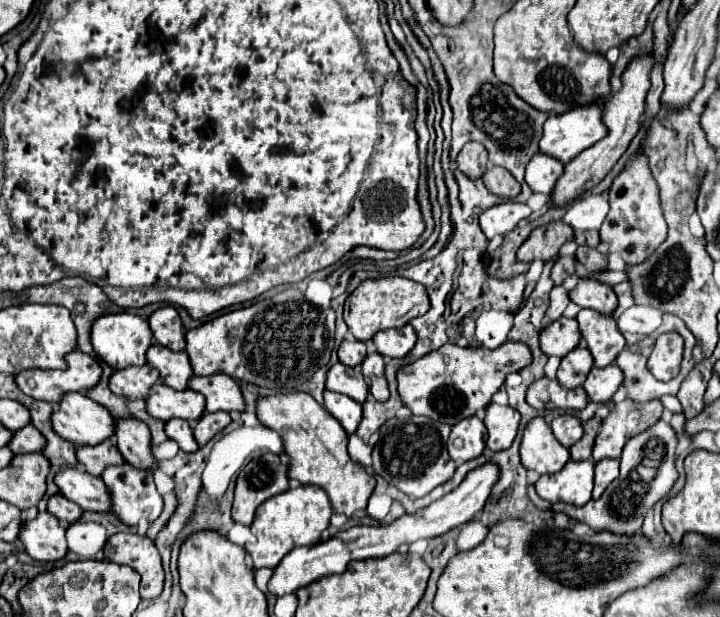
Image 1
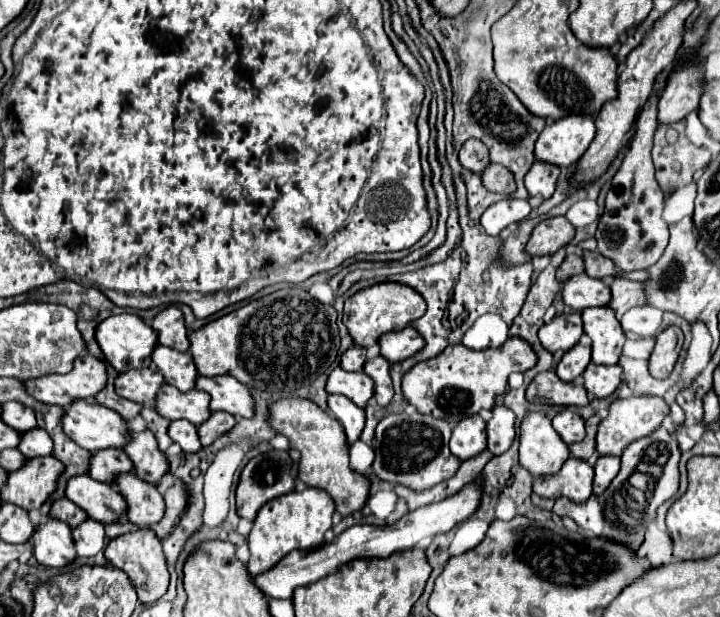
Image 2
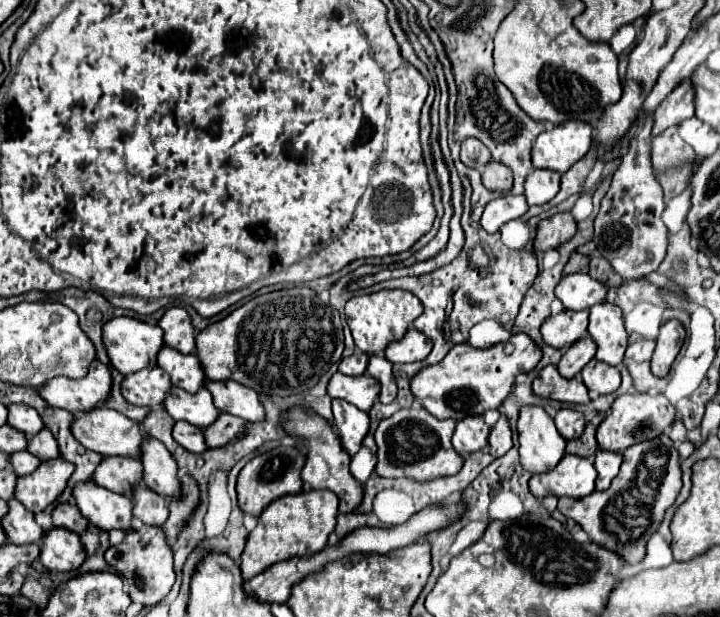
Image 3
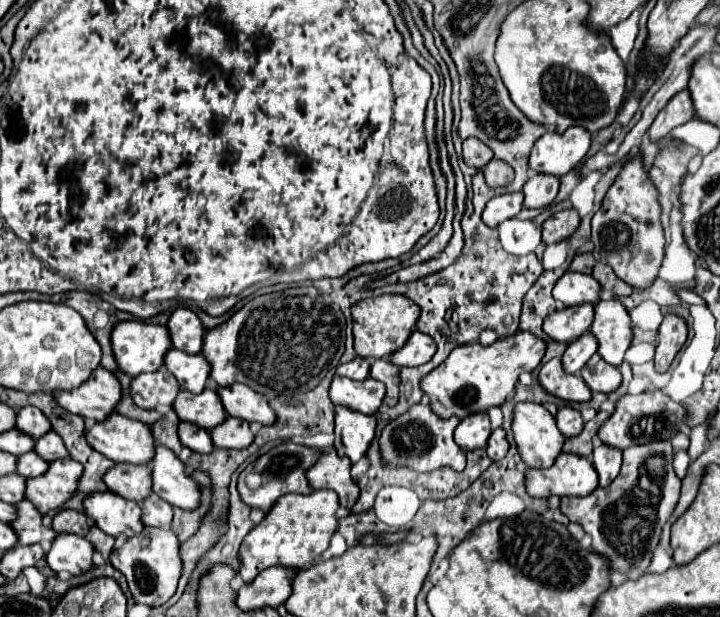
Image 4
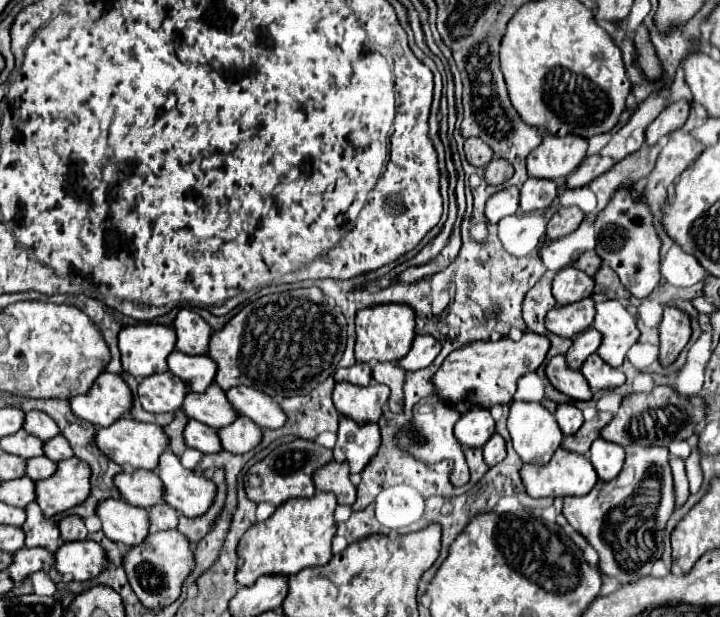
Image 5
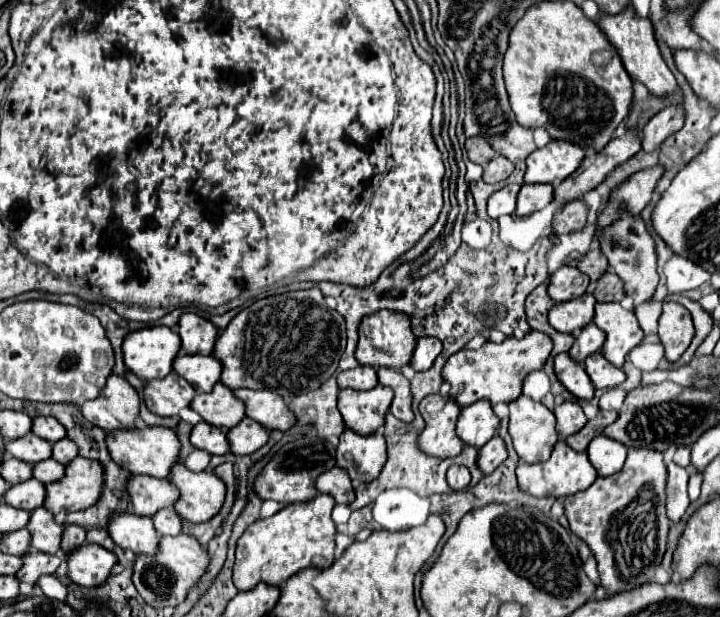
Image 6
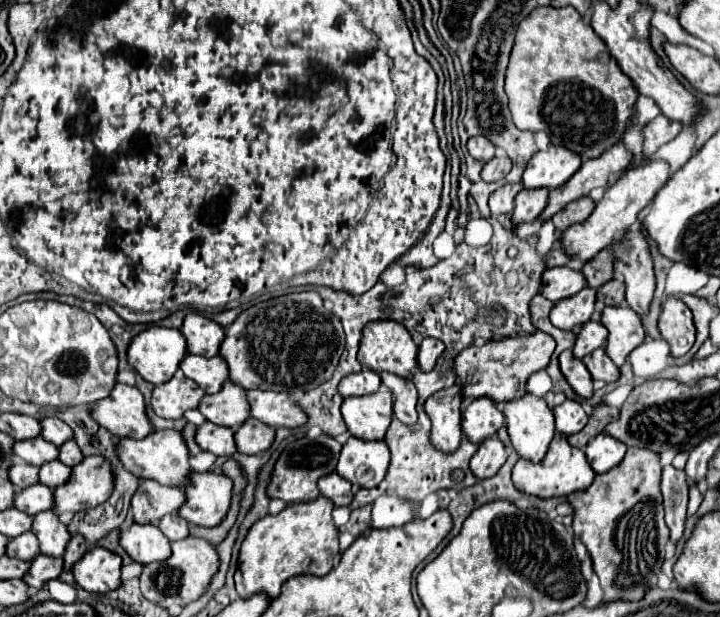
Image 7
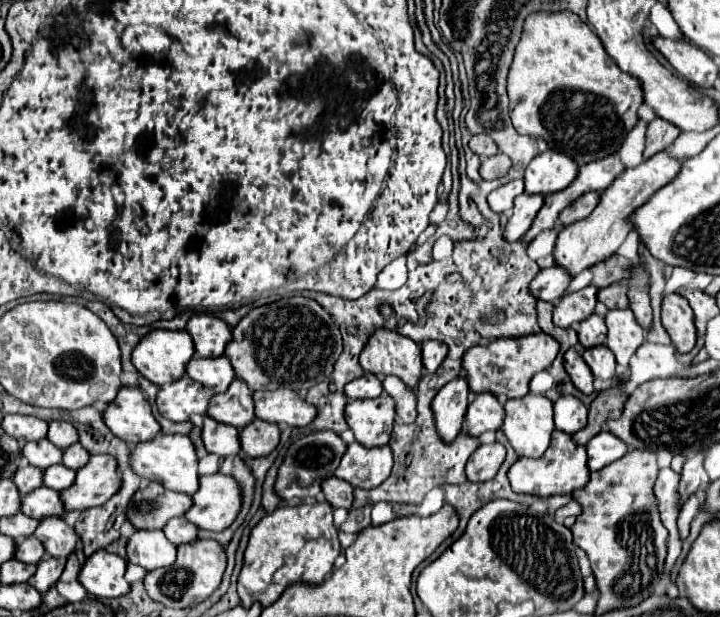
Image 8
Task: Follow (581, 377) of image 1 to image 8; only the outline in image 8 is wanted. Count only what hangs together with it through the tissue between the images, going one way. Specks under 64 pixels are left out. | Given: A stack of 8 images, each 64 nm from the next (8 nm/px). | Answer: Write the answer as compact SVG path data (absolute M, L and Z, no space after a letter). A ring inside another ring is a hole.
M590 314L590 318L580 322L578 328L578 338L580 344L584 348L592 348L592 346L600 346L606 342L606 324L604 318L598 314Z

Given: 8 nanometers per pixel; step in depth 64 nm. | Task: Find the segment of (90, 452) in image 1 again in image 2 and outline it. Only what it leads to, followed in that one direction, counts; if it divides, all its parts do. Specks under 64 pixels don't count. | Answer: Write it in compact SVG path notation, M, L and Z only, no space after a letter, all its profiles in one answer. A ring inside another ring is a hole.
M100 450L90 460L90 476L98 482L114 484L114 478L124 472L134 472L134 462L130 462L130 456L124 450Z

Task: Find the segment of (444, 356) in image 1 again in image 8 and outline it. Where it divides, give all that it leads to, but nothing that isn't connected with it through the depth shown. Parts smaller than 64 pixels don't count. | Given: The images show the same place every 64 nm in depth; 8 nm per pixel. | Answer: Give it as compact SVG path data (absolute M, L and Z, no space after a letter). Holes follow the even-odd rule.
M544 332L522 336L522 338L502 338L486 346L478 344L470 348L464 354L462 370L468 374L468 384L472 392L492 392L496 396L504 394L508 398L522 398L528 394L528 384L532 376L550 368L558 350L560 344Z

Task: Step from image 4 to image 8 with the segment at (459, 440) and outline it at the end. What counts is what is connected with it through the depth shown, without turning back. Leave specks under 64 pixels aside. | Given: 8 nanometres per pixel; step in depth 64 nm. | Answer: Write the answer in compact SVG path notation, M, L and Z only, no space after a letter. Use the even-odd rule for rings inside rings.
M474 394L466 412L466 430L472 436L480 436L488 430L498 430L504 422L504 406L494 394Z

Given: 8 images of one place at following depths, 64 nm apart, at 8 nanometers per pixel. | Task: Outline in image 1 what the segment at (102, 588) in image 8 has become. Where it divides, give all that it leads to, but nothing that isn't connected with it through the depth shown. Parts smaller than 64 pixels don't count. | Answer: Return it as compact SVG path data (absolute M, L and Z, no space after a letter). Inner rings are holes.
M40 512L36 520L28 520L20 532L26 552L38 562L58 562L66 556L66 526L48 512Z

